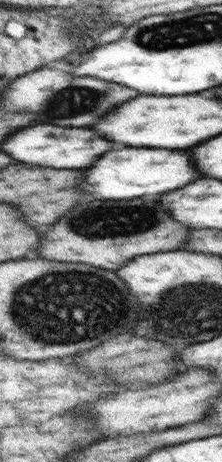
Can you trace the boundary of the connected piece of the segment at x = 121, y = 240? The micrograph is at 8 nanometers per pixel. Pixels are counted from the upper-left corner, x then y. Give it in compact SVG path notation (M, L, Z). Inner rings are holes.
M161 194L122 201L104 199L85 200L77 203L53 224L42 229L41 240L31 256L64 263L82 263L117 271L119 267L132 260L133 257L181 249L192 229L187 225L184 227L179 221L172 219L172 216L167 213L167 209L158 203L160 198Z

